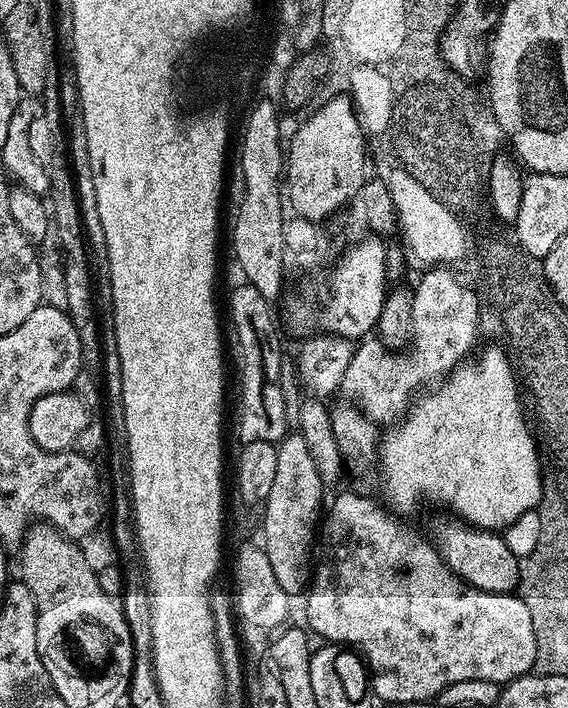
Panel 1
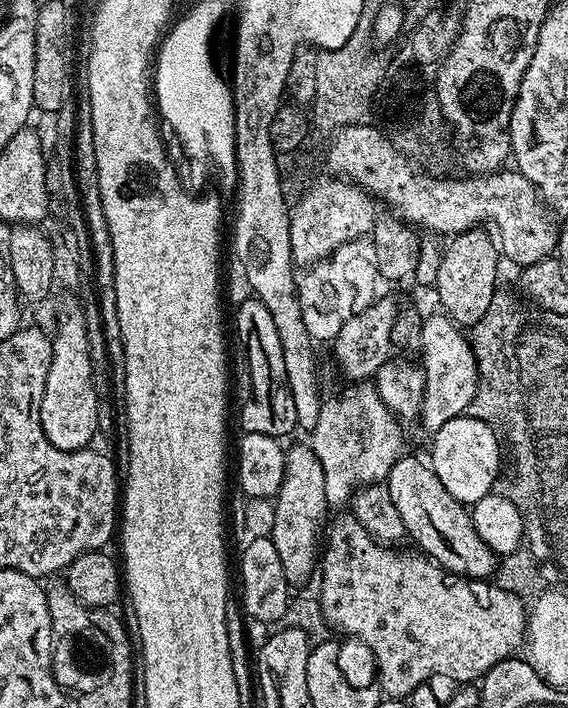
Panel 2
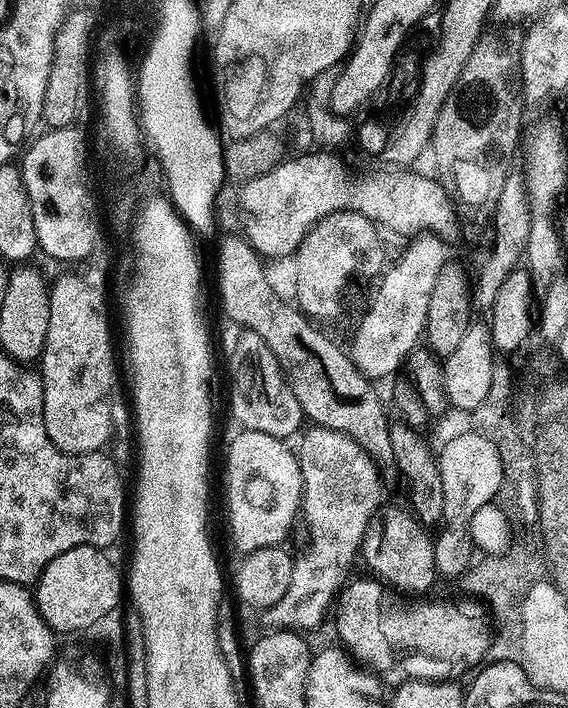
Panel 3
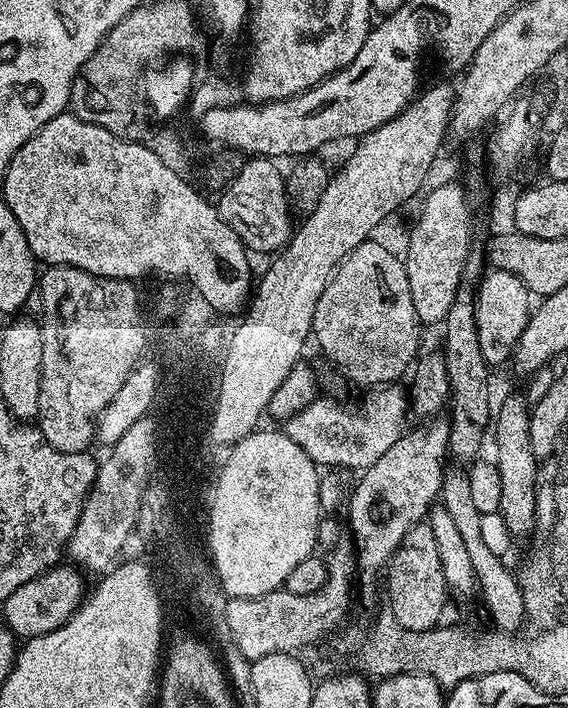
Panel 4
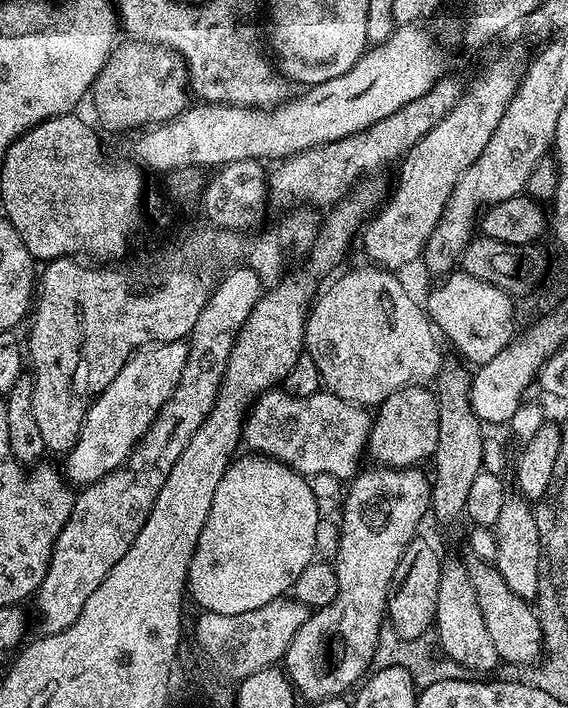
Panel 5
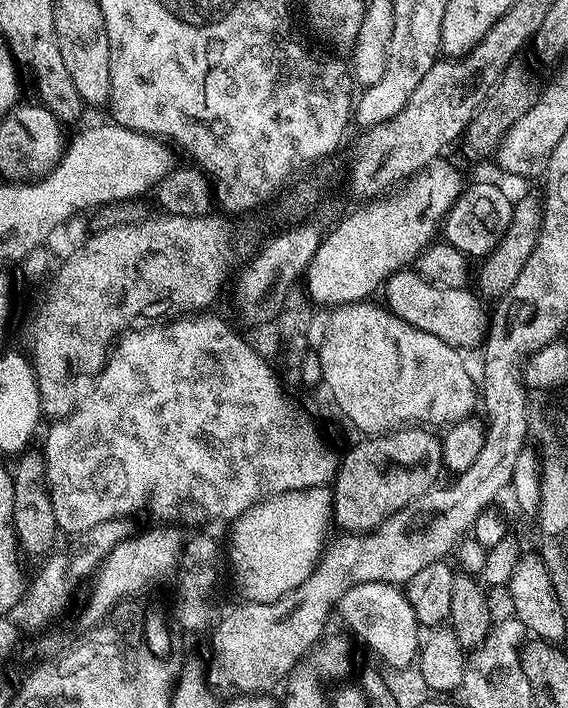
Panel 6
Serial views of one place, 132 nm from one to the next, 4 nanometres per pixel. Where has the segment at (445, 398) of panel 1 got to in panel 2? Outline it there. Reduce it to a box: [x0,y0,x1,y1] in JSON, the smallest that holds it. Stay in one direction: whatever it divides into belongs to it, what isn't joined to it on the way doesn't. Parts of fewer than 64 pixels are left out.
[430,414,502,506]

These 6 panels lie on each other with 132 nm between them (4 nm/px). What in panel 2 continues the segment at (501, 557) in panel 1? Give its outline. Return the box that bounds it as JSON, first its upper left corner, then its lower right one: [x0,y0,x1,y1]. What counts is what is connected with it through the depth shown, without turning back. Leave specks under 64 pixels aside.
[386,454,498,580]

